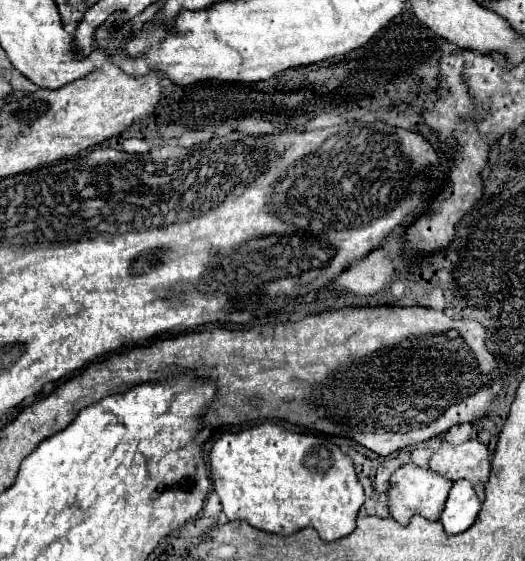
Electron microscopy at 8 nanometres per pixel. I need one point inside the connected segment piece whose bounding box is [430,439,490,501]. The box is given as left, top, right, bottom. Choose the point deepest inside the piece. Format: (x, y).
(470, 460)

